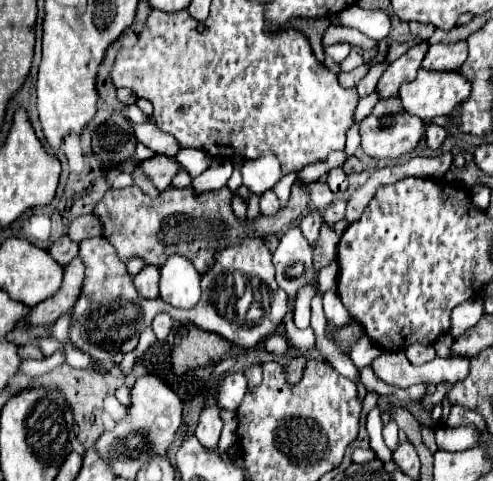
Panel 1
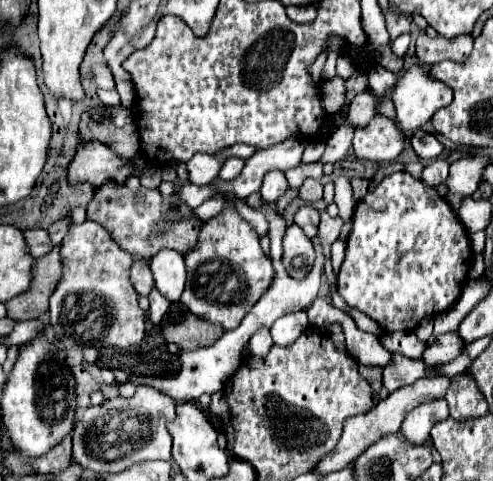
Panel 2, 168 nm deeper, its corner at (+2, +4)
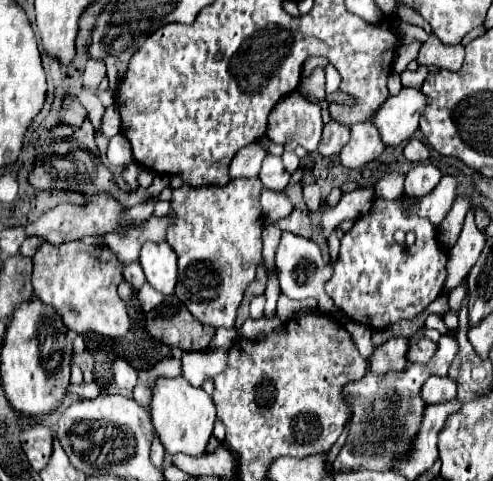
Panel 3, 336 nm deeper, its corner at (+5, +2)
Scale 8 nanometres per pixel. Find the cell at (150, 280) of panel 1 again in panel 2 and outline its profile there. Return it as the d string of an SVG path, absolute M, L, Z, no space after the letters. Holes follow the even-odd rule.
M138 260L132 264L132 270L130 270L130 280L132 280L132 286L138 294L142 296L148 296L150 290L154 288L154 280L152 280L152 274L150 274L150 266L146 260Z

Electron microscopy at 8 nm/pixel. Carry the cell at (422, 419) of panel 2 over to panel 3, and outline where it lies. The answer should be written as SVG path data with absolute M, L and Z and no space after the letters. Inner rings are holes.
M431 376L421 388L421 396L427 406L439 404L439 400L453 400L457 396L457 386L449 376Z

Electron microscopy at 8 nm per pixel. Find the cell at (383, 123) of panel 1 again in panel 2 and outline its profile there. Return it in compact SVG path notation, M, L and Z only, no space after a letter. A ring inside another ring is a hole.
M374 116L370 124L354 132L352 150L354 156L360 160L386 162L386 160L396 160L398 154L404 150L404 144L406 138L402 130L394 126L394 120L388 120L384 116Z

